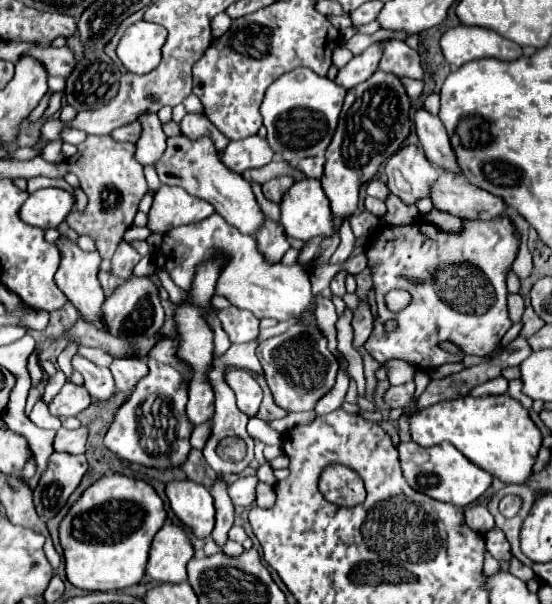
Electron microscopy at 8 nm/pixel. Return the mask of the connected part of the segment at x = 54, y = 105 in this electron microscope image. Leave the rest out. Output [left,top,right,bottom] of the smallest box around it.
[41,92,63,121]

